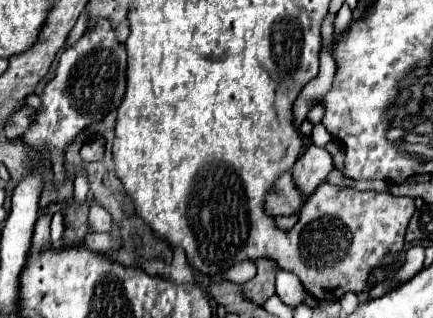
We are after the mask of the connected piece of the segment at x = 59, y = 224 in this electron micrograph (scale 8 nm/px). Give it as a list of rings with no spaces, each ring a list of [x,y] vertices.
[[[53,215],[53,221],[51,221],[51,241],[53,245],[61,245],[61,237],[63,237],[63,217],[61,215]]]

